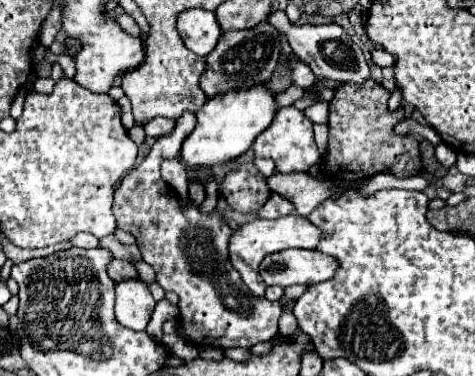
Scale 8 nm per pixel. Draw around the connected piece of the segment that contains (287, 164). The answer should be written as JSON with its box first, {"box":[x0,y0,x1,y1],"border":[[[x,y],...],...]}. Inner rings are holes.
{"box":[253,107,321,173],"border":[[[283,107],[279,109],[277,117],[273,119],[273,125],[257,137],[253,143],[255,157],[269,157],[275,161],[275,169],[279,173],[291,173],[291,171],[309,171],[315,163],[321,161],[321,153],[317,149],[317,143],[313,139],[313,123],[303,115],[303,111],[297,111],[295,107]]]}

